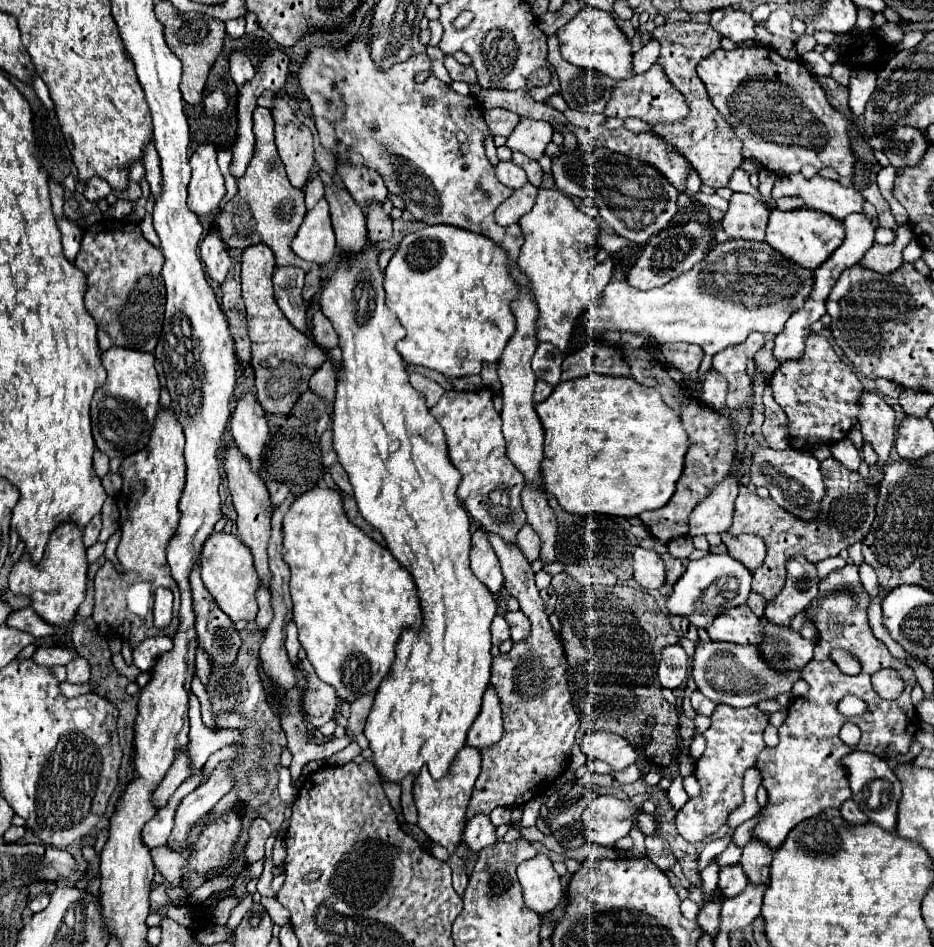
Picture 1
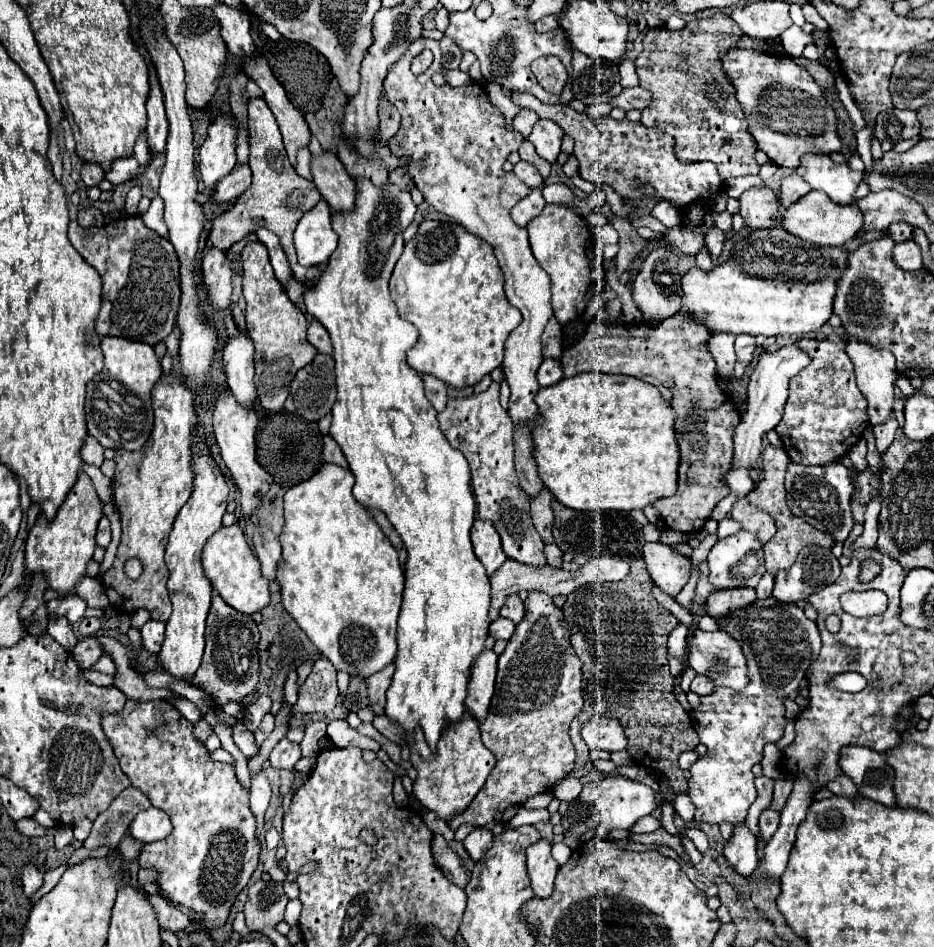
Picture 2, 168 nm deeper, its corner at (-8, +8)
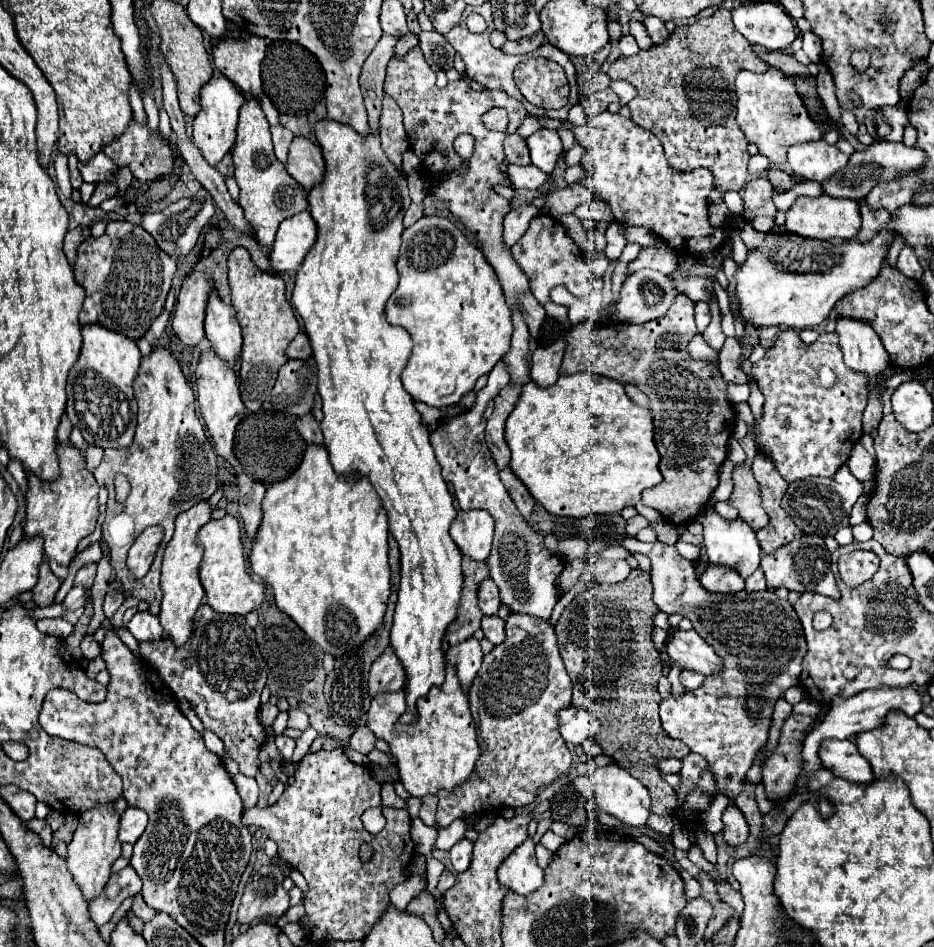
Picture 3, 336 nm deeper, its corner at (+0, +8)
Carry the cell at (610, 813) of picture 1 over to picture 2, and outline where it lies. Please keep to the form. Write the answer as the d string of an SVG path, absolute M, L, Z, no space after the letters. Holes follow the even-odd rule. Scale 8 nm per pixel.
M607 775L605 779L601 779L601 787L603 787L601 797L593 802L593 807L599 811L601 823L593 831L587 831L585 835L582 835L582 842L587 842L592 837L605 839L611 829L631 829L631 825L635 821L639 821L645 815L651 815L659 807L655 791L651 787L647 787L645 783L639 783L639 781L631 781L623 775Z

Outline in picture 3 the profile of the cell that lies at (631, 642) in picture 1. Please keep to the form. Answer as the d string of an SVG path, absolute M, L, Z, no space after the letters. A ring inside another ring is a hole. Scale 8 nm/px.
M633 569L631 575L621 581L621 583L607 583L599 587L591 587L571 601L569 607L561 613L555 633L559 639L559 651L565 661L567 673L573 681L573 707L589 711L593 717L597 717L603 723L603 731L595 737L597 743L603 747L605 755L613 757L617 765L623 765L629 769L633 777L637 777L651 793L651 803L653 803L653 813L657 815L673 815L677 809L677 797L675 789L663 779L663 773L657 769L659 759L667 757L677 757L683 759L689 749L677 739L667 737L665 729L661 727L659 719L659 701L661 695L657 691L657 681L663 675L661 667L661 657L653 647L651 633L653 633L653 617L659 613L655 609L655 603L651 599L653 587L649 581L649 573L643 573L639 569Z

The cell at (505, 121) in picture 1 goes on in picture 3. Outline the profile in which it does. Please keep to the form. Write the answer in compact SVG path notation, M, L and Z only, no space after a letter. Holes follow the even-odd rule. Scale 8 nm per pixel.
M525 117L525 119L523 119L523 123L519 125L517 133L519 133L521 137L529 137L529 135L533 135L539 127L541 127L541 125L537 123L537 119L533 119L533 117Z

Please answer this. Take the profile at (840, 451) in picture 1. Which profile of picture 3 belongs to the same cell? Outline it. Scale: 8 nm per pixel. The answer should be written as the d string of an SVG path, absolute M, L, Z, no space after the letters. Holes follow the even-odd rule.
M857 443L851 451L851 457L847 461L851 473L855 475L855 479L859 481L867 481L875 477L875 461L871 459L871 455L865 451L865 447L861 443Z

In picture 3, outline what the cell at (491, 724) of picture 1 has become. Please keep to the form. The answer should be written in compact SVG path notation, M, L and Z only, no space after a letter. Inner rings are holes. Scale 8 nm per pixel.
M471 637L455 647L449 647L447 661L451 663L451 667L455 667L461 687L469 689L471 681L475 681L475 677L481 669L481 663L483 663L483 651L481 651L479 641L475 637Z

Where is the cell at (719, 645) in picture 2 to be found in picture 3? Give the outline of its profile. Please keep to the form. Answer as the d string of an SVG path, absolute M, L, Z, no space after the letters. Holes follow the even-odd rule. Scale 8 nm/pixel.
M695 629L671 631L665 651L675 663L679 663L681 669L691 669L701 675L719 675L723 671L719 655L703 641L703 637Z

